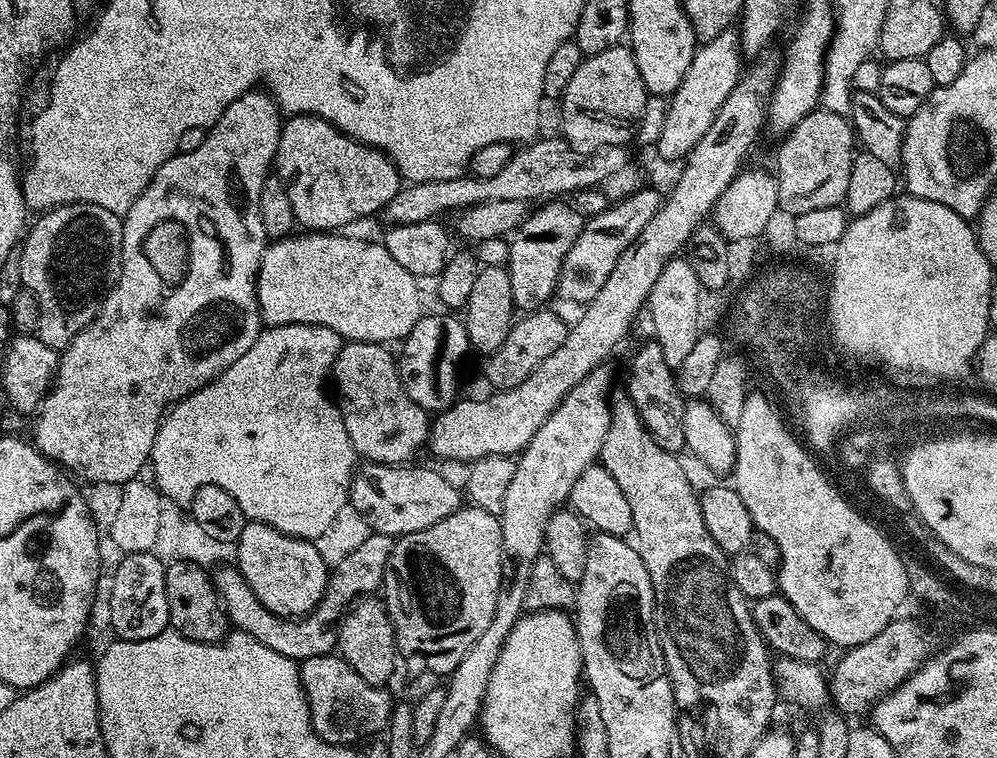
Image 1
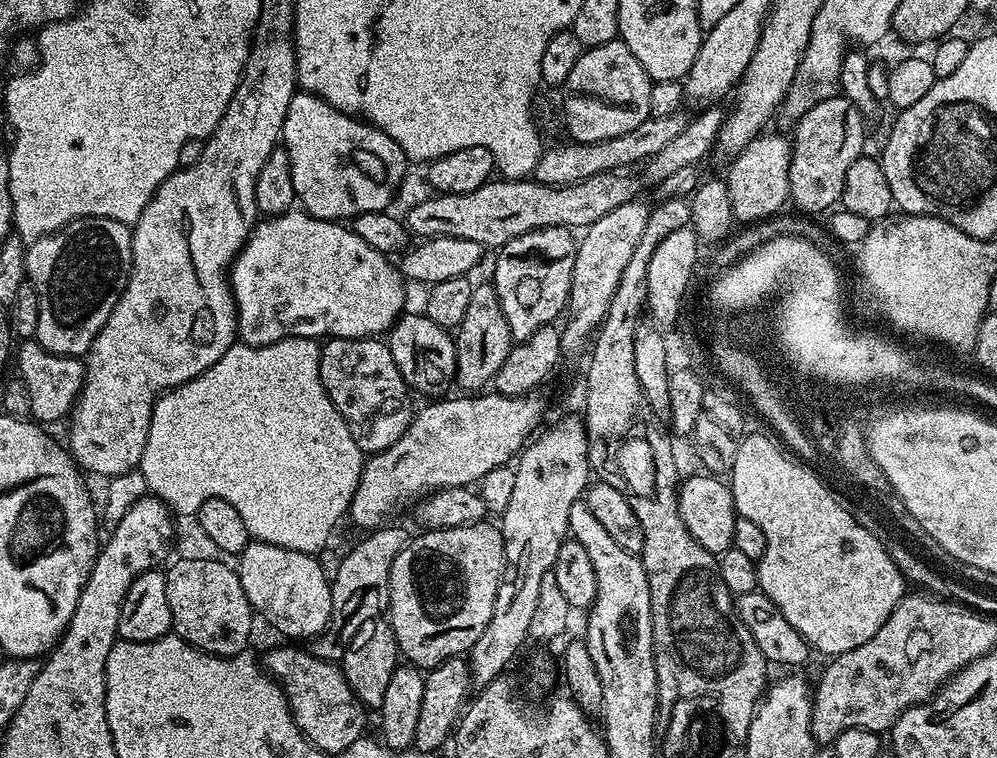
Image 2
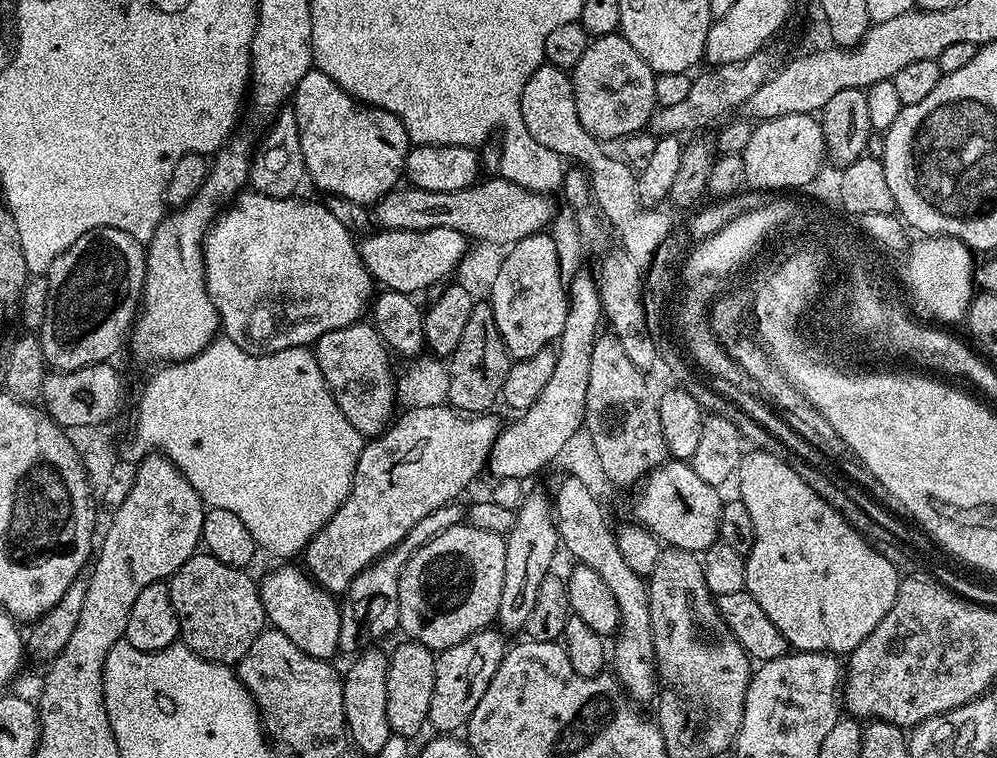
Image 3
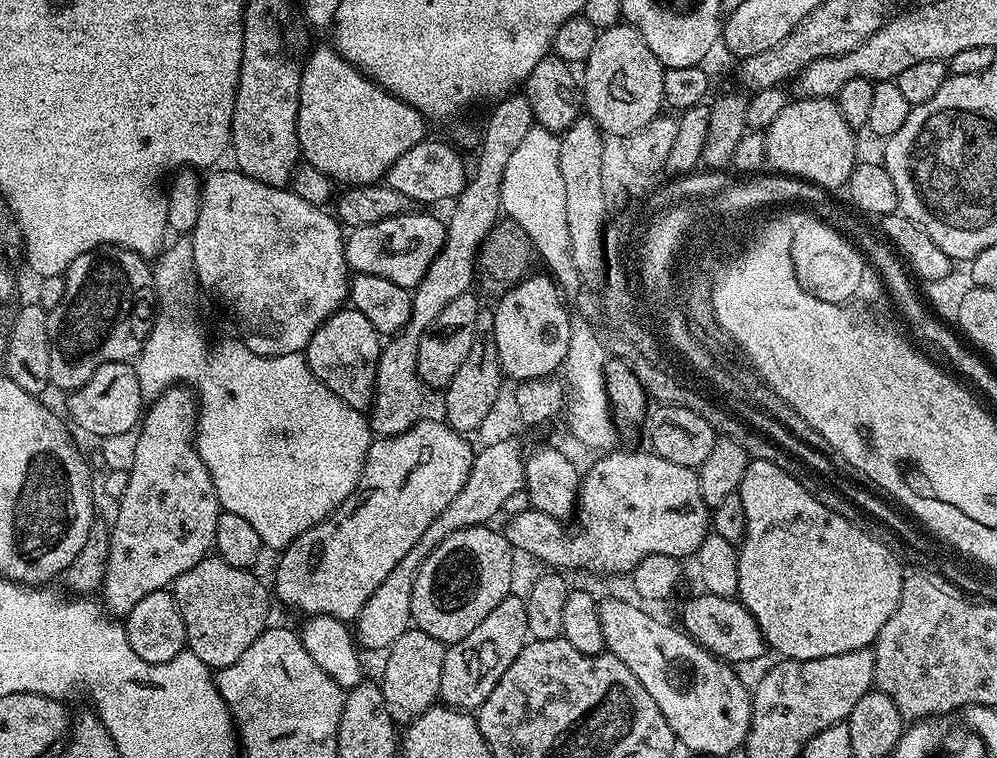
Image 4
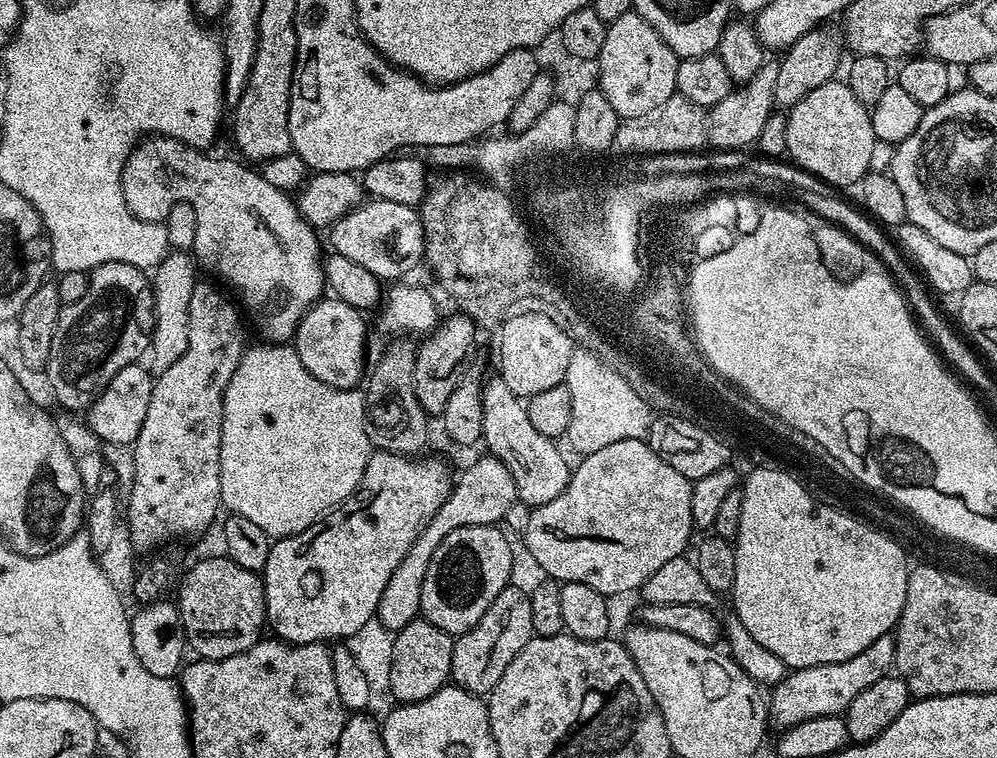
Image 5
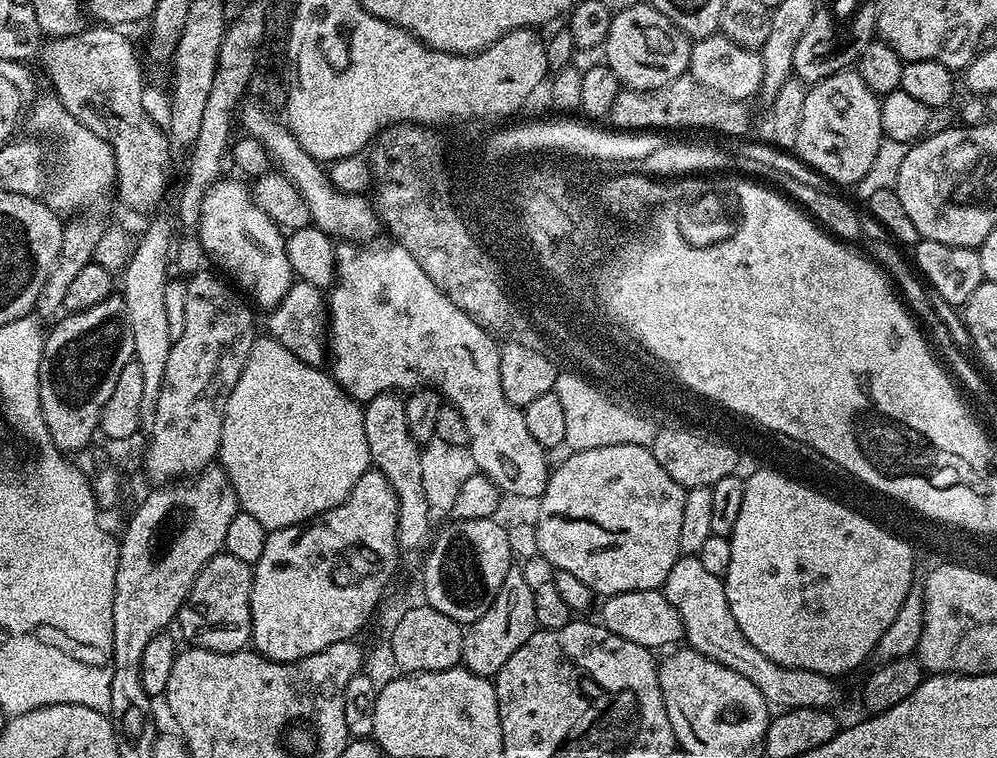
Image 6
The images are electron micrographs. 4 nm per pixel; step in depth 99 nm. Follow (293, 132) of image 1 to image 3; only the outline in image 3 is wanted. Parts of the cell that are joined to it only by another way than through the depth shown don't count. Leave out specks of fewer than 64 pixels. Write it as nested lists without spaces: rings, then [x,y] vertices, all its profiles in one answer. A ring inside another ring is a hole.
[[[315,70],[298,82],[295,100],[304,171],[324,194],[372,206],[401,183],[410,141],[397,116],[357,102],[329,76]]]

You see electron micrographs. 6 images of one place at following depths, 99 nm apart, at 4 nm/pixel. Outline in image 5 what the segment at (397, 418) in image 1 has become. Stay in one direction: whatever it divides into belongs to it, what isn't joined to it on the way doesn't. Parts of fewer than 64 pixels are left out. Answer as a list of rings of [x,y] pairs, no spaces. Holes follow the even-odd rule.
[[[321,298],[306,310],[296,327],[294,347],[298,358],[302,358],[302,366],[306,366],[306,370],[310,370],[310,374],[314,374],[318,382],[326,382],[326,386],[335,388],[356,388],[365,379],[364,343],[368,340],[368,330],[364,326],[364,316],[365,313],[361,309],[335,298]]]

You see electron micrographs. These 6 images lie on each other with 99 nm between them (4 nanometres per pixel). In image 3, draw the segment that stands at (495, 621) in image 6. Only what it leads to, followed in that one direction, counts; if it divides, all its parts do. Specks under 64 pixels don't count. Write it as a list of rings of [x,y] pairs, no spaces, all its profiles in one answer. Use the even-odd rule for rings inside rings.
[[[489,626],[483,632],[474,633],[470,638],[458,642],[458,646],[450,646],[436,656],[434,695],[430,697],[427,723],[429,729],[433,728],[433,733],[456,734],[467,725],[470,714],[474,714],[474,706],[478,706],[482,694],[486,694],[490,678],[494,678],[502,662],[506,651],[503,638],[495,627]]]

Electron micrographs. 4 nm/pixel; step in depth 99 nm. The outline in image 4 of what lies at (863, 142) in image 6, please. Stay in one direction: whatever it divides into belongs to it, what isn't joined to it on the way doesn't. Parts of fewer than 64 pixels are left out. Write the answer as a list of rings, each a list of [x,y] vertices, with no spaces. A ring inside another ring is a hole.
[[[823,96],[795,99],[787,101],[784,109],[764,132],[767,167],[785,176],[820,185],[825,190],[843,189],[848,183],[852,169],[858,163],[857,133],[852,125],[846,122],[835,99]]]

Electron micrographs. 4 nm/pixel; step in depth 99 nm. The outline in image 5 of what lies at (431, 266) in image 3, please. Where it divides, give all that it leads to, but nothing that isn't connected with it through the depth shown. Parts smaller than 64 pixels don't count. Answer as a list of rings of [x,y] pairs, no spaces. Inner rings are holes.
[[[365,199],[354,210],[350,210],[330,229],[332,252],[358,262],[358,266],[370,270],[382,282],[396,282],[416,263],[424,260],[424,228],[415,207],[398,205],[396,202]]]

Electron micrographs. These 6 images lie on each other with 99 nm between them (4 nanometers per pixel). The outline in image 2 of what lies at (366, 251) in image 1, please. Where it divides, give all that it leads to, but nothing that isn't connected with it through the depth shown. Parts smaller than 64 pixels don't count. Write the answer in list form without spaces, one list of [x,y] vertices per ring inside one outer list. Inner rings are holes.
[[[303,210],[283,212],[280,216],[270,216],[261,219],[253,227],[252,235],[244,243],[235,260],[232,261],[230,269],[230,283],[232,286],[232,297],[236,300],[236,335],[239,343],[248,344],[251,348],[270,346],[287,336],[311,336],[313,338],[354,338],[362,340],[365,338],[376,338],[387,333],[392,325],[400,319],[404,308],[404,287],[406,281],[397,265],[392,264],[385,253],[374,250],[374,246],[366,246],[358,234],[354,234],[351,227],[335,220],[319,220]]]

